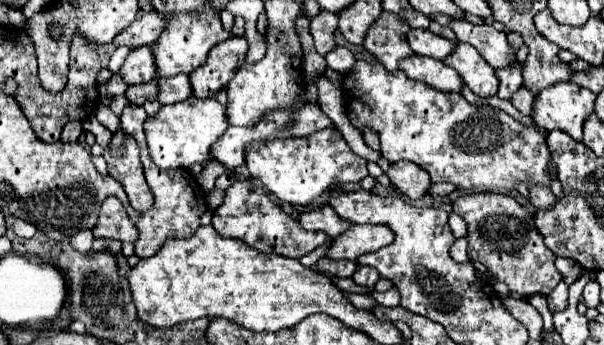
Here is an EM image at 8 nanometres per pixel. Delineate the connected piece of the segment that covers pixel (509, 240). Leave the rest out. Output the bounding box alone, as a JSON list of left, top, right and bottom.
[452,194,562,296]

